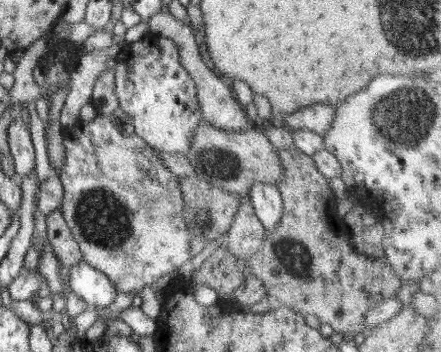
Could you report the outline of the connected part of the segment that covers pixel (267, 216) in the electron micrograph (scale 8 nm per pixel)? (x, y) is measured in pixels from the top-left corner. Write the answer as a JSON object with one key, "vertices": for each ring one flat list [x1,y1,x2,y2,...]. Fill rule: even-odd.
{"vertices":[[257,181,253,183,249,195,257,218,263,226,264,236,267,236,273,227,277,227,283,215,283,200,279,189,271,182,259,183]]}

